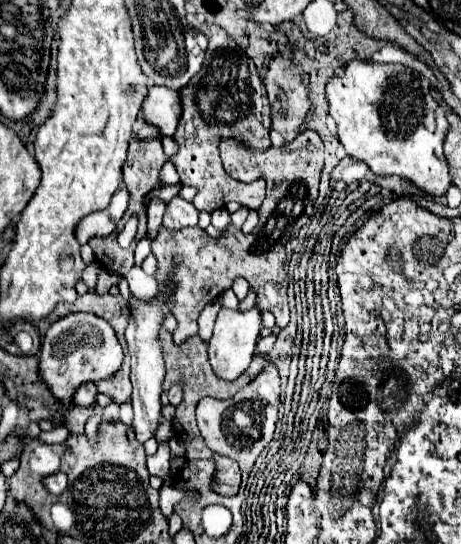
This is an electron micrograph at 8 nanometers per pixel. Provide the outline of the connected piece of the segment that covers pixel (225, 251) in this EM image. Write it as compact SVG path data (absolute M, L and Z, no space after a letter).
M305 130L295 140L287 142L285 146L281 146L281 148L271 146L269 150L259 152L259 154L255 154L255 152L251 154L237 140L221 140L219 152L221 152L223 168L235 180L255 180L255 178L263 176L267 180L267 196L265 196L265 202L261 204L261 208L257 210L259 224L251 234L239 232L233 224L229 224L225 228L223 236L219 236L219 238L207 236L205 230L201 230L199 226L181 228L181 230L167 230L167 228L159 230L159 236L151 244L153 256L159 262L159 270L155 272L155 280L159 284L159 290L167 290L169 286L173 288L171 290L171 306L173 306L171 314L177 318L177 328L173 332L175 344L181 344L181 342L185 342L185 338L197 334L197 320L195 318L201 314L205 304L215 302L223 290L231 288L231 284L237 276L245 278L249 282L251 290L257 294L255 306L259 310L269 310L275 314L277 328L283 330L289 324L289 306L287 306L289 276L285 270L285 262L287 262L285 248L293 240L293 236L301 230L301 226L309 220L309 216L313 214L313 204L317 198L317 186L319 186L319 174L323 170L323 140L319 138L319 134L315 130Z

